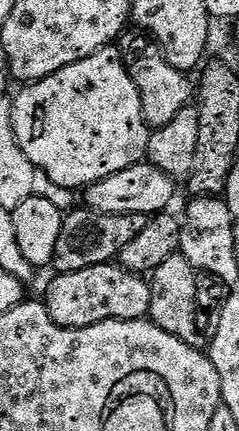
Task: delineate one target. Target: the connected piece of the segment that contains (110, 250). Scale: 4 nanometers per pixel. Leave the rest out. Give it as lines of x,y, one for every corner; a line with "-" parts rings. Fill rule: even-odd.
88,209
68,212
63,221
63,229
59,231
59,242
55,245
55,257
52,270
58,275
63,273
79,273
79,269
91,269
91,265
103,265
120,260
123,249
147,229
150,216
116,215
115,213
99,213

